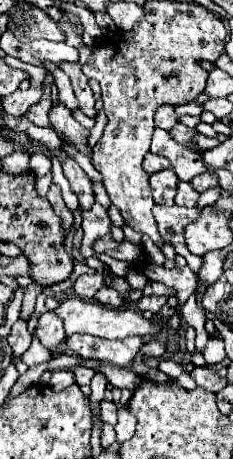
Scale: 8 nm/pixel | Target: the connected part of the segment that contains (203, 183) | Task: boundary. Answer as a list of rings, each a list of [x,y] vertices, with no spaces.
[[[207,172],[207,174],[195,176],[195,178],[191,180],[191,184],[193,184],[193,188],[195,188],[195,190],[199,190],[199,192],[205,192],[205,190],[209,190],[209,188],[215,188],[215,186],[217,186],[217,176]]]

